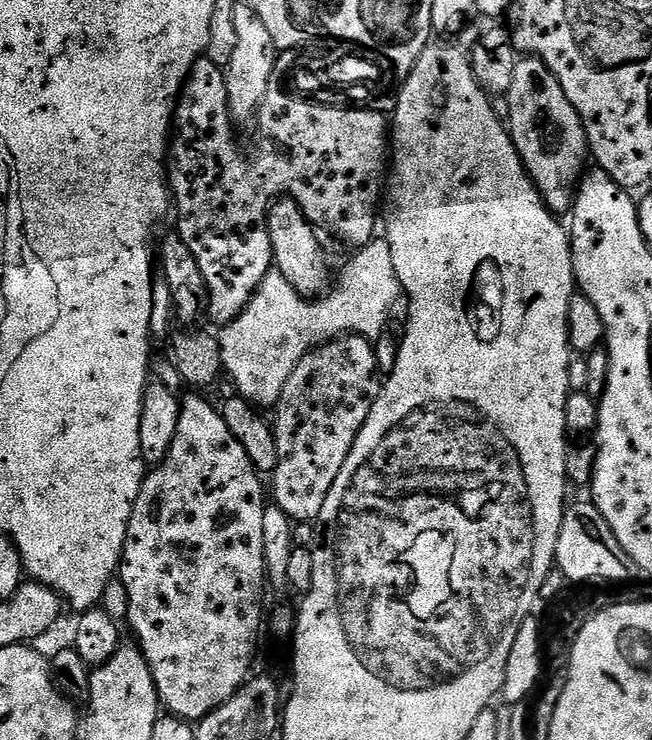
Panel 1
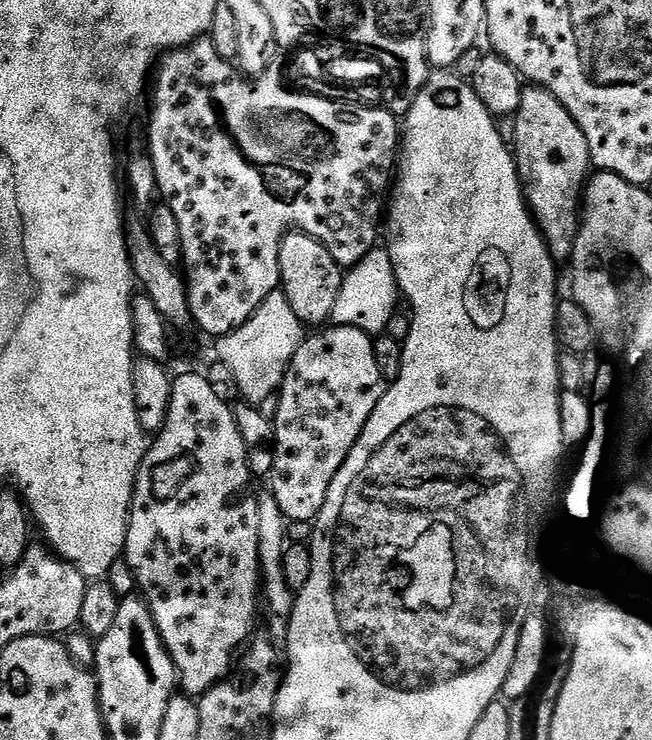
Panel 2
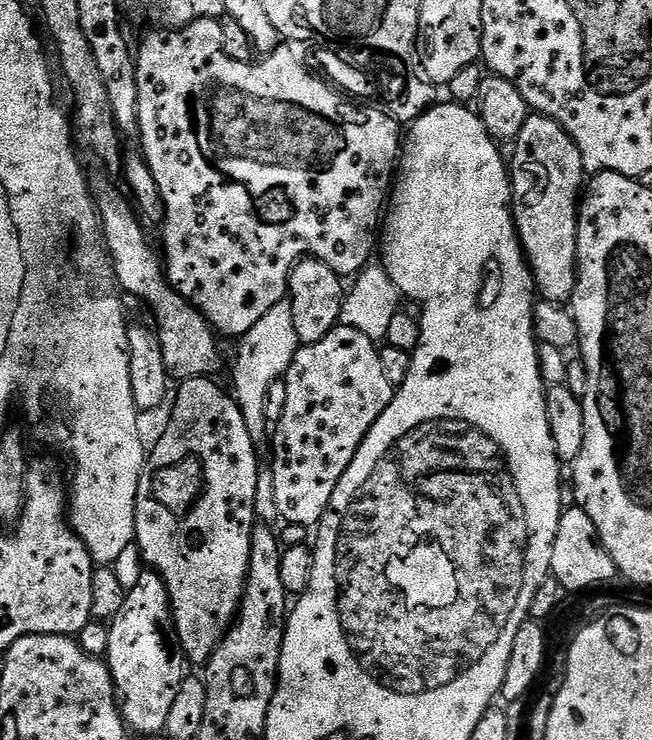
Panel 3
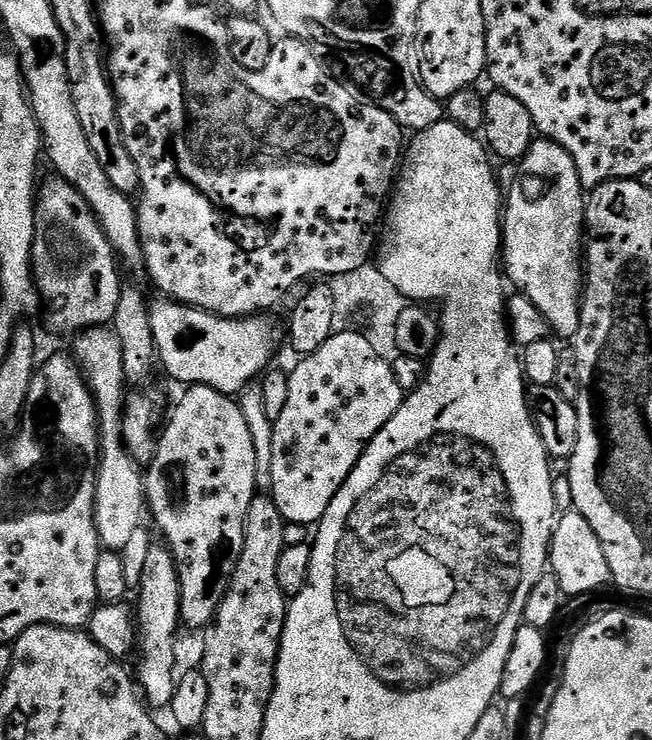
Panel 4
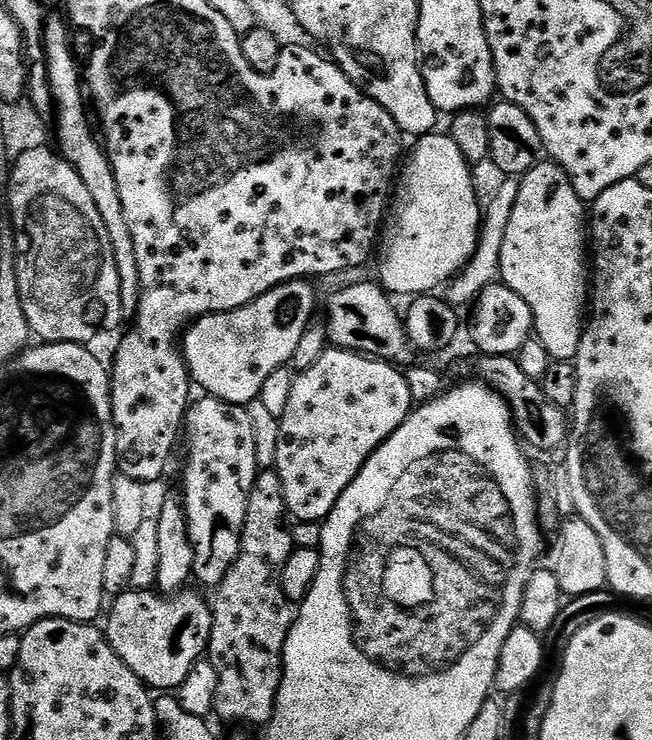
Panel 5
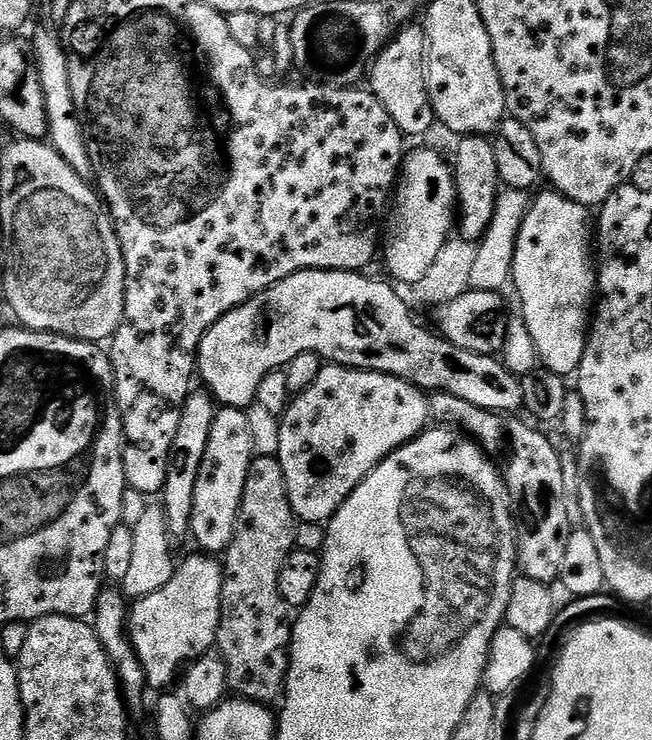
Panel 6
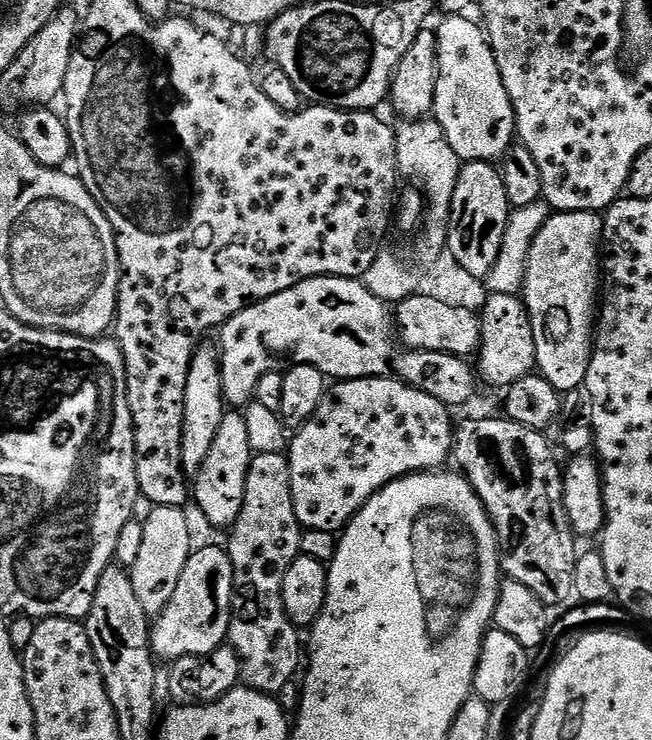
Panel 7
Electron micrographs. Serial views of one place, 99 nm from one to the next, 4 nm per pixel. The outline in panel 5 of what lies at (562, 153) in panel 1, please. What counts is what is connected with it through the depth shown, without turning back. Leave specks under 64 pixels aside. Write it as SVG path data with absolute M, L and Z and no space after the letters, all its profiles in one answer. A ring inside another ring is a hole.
M541 162L519 177L520 189L518 190L518 200L514 202L514 210L510 213L510 222L506 225L506 236L502 238L502 258L500 259L499 279L514 294L519 294L526 301L526 306L530 306L530 314L534 314L534 336L546 346L546 354L549 361L575 361L578 354L580 339L584 333L586 323L586 305L590 300L590 264L586 259L586 204L585 201L574 194L574 186L570 186L570 178L562 171L557 164L551 162Z

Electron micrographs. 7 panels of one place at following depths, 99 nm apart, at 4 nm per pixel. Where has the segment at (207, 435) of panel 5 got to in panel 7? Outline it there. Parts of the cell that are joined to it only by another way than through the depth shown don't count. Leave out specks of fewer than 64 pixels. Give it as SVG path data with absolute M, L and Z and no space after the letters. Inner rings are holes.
M236 410L225 411L222 426L214 434L214 443L206 453L206 462L194 474L194 504L216 528L231 529L242 510L242 498L246 494L246 474L253 458L250 438L246 434L246 422Z

